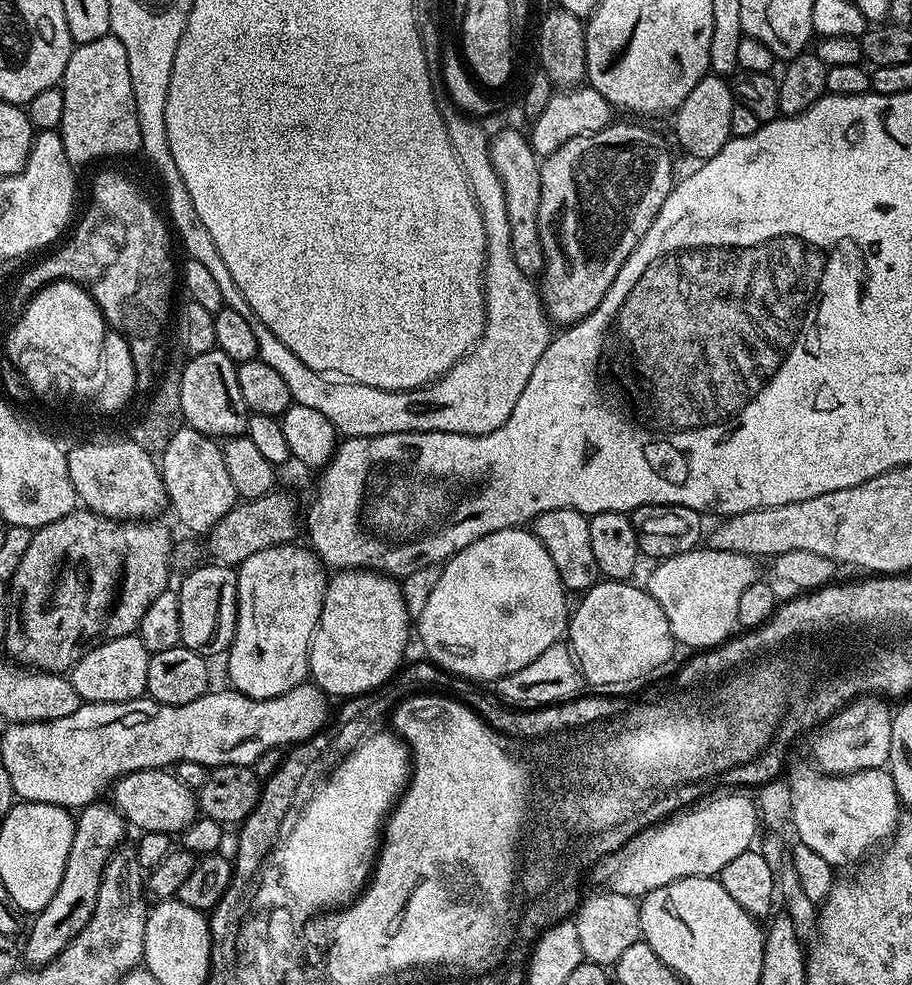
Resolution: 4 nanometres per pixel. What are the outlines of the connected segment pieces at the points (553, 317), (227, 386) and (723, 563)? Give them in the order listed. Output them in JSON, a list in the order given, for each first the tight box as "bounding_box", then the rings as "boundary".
[{"bounding_box":[537,122,672,326],"boundary":[[[613,122],[598,132],[570,138],[554,154],[543,157],[540,165],[540,201],[537,220],[540,227],[544,271],[538,277],[540,300],[553,325],[571,326],[585,320],[606,298],[606,290],[618,278],[618,270],[642,242],[646,230],[672,193],[672,156],[664,140],[648,128]]]},{"bounding_box":[178,350,250,438],"boundary":[[[219,350],[198,354],[187,362],[189,364],[185,366],[184,373],[178,376],[185,425],[213,438],[247,433],[250,413],[246,402],[242,402],[236,363]]]},{"bounding_box":[646,546,758,650],"boundary":[[[697,546],[686,554],[671,556],[668,560],[661,560],[655,565],[656,569],[648,576],[646,591],[652,595],[654,602],[662,606],[662,614],[670,622],[670,630],[677,645],[692,650],[707,650],[723,644],[733,635],[737,627],[736,615],[738,614],[738,602],[742,599],[742,590],[750,586],[758,578],[756,572],[757,561],[747,556],[745,552],[727,552],[726,550],[714,550],[707,546]]]}]

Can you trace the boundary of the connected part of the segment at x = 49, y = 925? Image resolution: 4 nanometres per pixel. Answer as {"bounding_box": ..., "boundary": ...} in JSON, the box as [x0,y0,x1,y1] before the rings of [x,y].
{"bounding_box":[22,802,126,967],"boundary":[[[97,802],[79,809],[75,822],[74,838],[58,890],[49,904],[33,917],[30,934],[22,946],[23,959],[28,960],[31,967],[40,967],[52,961],[85,928],[86,922],[90,922],[98,902],[104,868],[116,849],[125,843],[126,821],[111,802]]]}

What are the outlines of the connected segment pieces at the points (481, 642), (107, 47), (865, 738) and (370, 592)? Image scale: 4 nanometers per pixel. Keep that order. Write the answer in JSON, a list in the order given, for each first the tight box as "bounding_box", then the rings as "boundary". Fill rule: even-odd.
[{"bounding_box":[418,526,570,682],"boundary":[[[524,526],[503,528],[478,538],[440,568],[438,586],[434,586],[426,610],[422,610],[418,617],[420,640],[428,651],[427,659],[439,665],[445,673],[472,682],[495,682],[522,670],[522,666],[530,666],[538,654],[561,643],[570,619],[570,600],[568,604],[567,598],[552,555],[546,546],[542,546],[535,531]]]},{"bounding_box":[58,34,141,166],"boundary":[[[109,34],[94,42],[75,45],[66,62],[62,87],[64,105],[58,131],[73,166],[103,156],[141,151],[134,86],[130,86],[130,62],[126,62],[126,46],[116,36]]]},{"bounding_box":[812,695,892,776],"boundary":[[[865,695],[855,699],[851,704],[845,705],[840,712],[833,714],[829,720],[825,721],[819,729],[816,741],[812,744],[812,756],[815,767],[820,772],[829,776],[849,776],[862,770],[874,770],[884,768],[890,758],[890,734],[892,733],[892,713],[891,707],[881,697],[876,695]]]},{"bounding_box":[308,568,410,698],"boundary":[[[367,568],[340,570],[329,579],[320,621],[316,633],[312,635],[312,648],[308,652],[308,671],[321,692],[332,698],[363,696],[380,689],[400,672],[405,663],[404,651],[408,648],[410,623],[400,586],[399,579]]]}]

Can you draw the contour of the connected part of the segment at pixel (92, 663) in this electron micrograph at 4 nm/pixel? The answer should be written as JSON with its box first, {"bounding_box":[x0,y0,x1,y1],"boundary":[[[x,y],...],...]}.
{"bounding_box":[70,634,149,704],"boundary":[[[136,634],[97,644],[95,648],[89,648],[86,655],[70,669],[74,690],[80,695],[81,701],[89,704],[141,699],[148,690],[146,670],[149,655],[146,646]]]}

